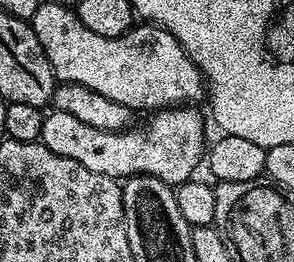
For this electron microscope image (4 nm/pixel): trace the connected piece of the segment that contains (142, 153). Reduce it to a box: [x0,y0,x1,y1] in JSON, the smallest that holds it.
[41,104,205,188]

